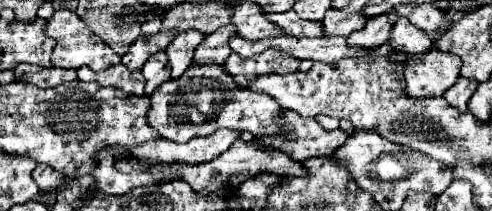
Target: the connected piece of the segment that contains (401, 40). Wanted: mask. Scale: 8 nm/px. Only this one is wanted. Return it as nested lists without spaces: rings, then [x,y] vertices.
[[[398,18],[398,22],[392,28],[392,38],[388,42],[396,50],[408,52],[412,56],[428,52],[428,48],[432,48],[432,40],[428,38],[428,34],[424,34],[424,30],[412,26],[412,22],[408,22],[408,18]]]

